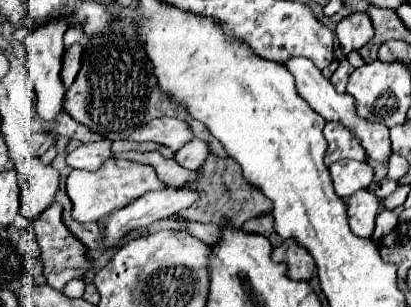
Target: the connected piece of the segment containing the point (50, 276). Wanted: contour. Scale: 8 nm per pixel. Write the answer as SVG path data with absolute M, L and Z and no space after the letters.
M54 201L48 209L44 209L36 219L32 219L32 227L42 251L44 261L44 277L50 287L64 287L72 279L82 279L82 275L88 271L90 261L86 257L86 247L64 227L62 223L62 207L58 201Z

